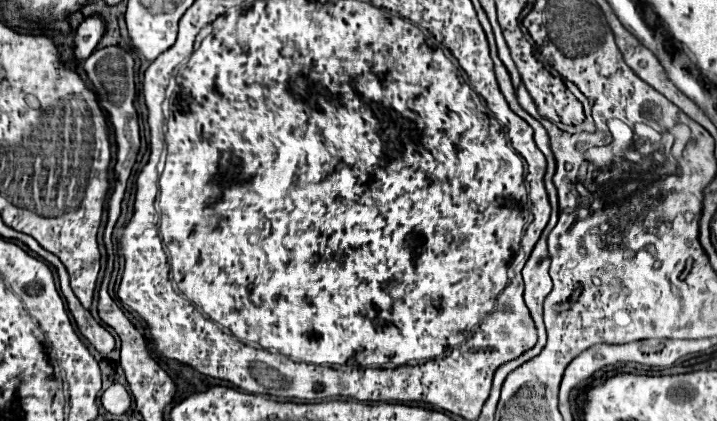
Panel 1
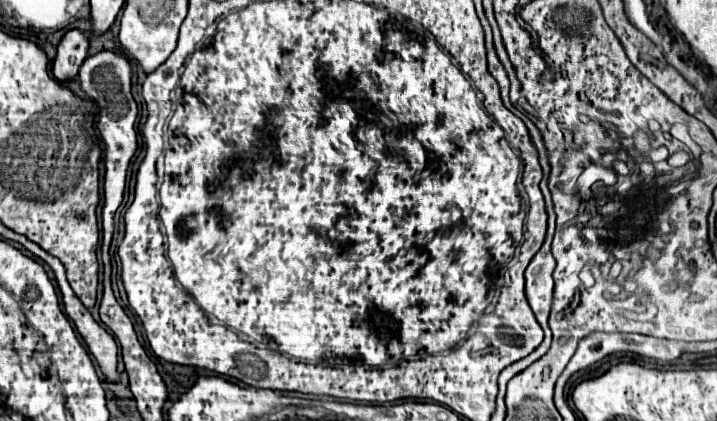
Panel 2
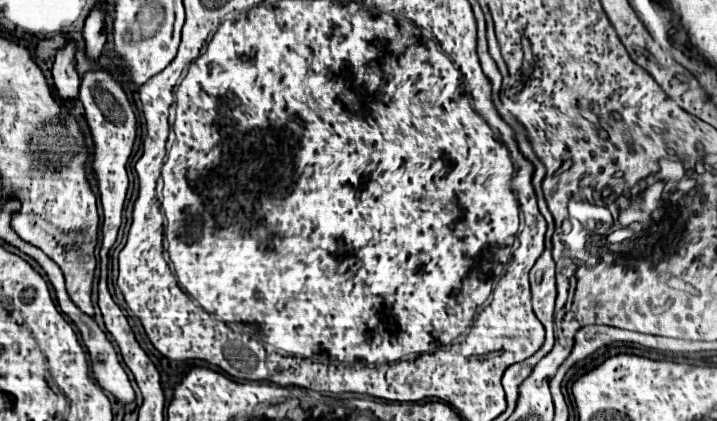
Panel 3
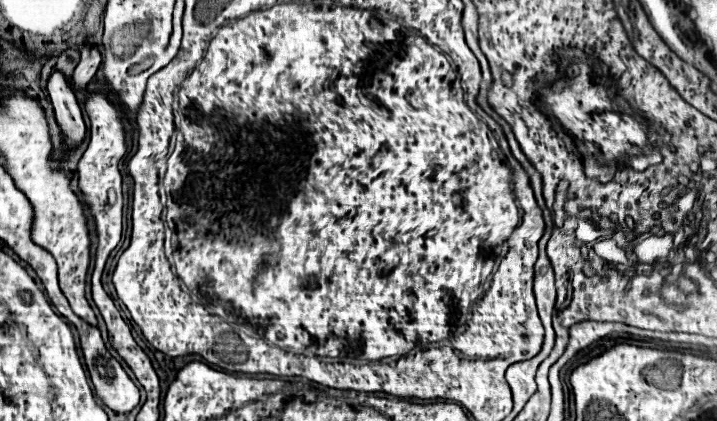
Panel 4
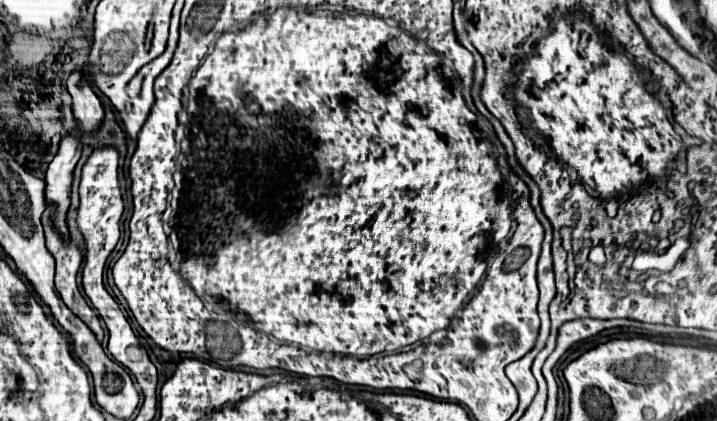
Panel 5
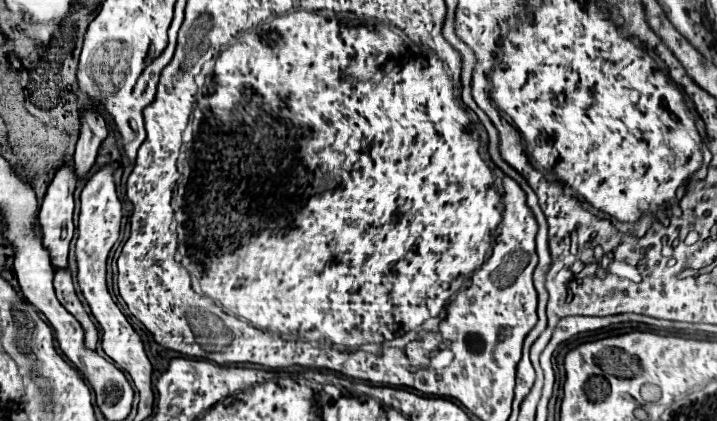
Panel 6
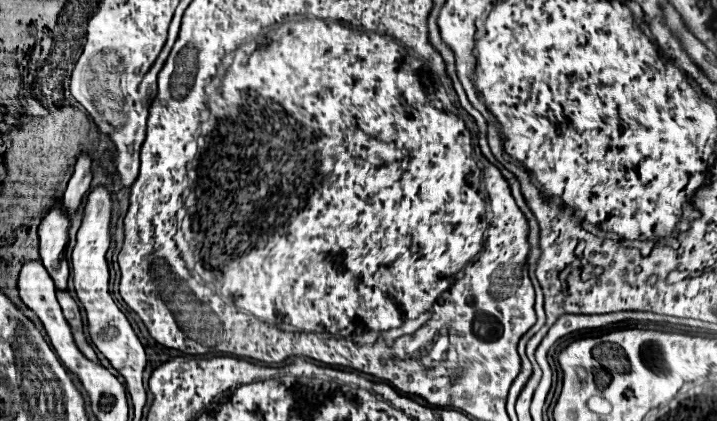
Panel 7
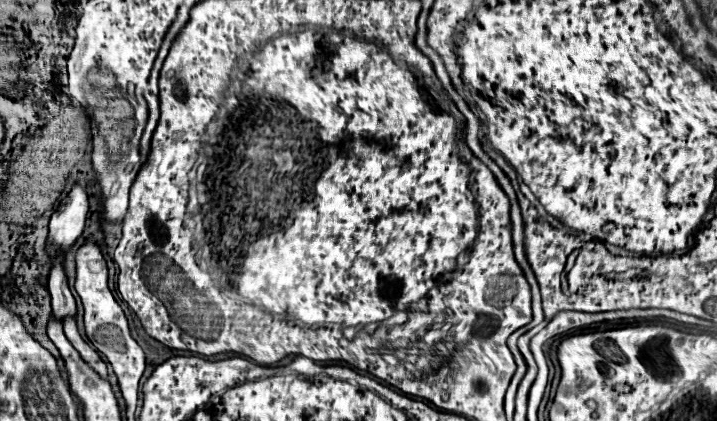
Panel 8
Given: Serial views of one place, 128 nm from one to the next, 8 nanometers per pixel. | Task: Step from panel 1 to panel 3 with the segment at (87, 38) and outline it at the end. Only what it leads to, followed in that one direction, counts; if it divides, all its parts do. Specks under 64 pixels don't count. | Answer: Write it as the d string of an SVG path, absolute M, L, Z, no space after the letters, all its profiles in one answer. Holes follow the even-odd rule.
M70 42L56 54L56 60L52 66L54 90L60 102L64 104L74 102L78 98L78 88L80 88L80 78L74 70L74 54L76 54L76 44Z

